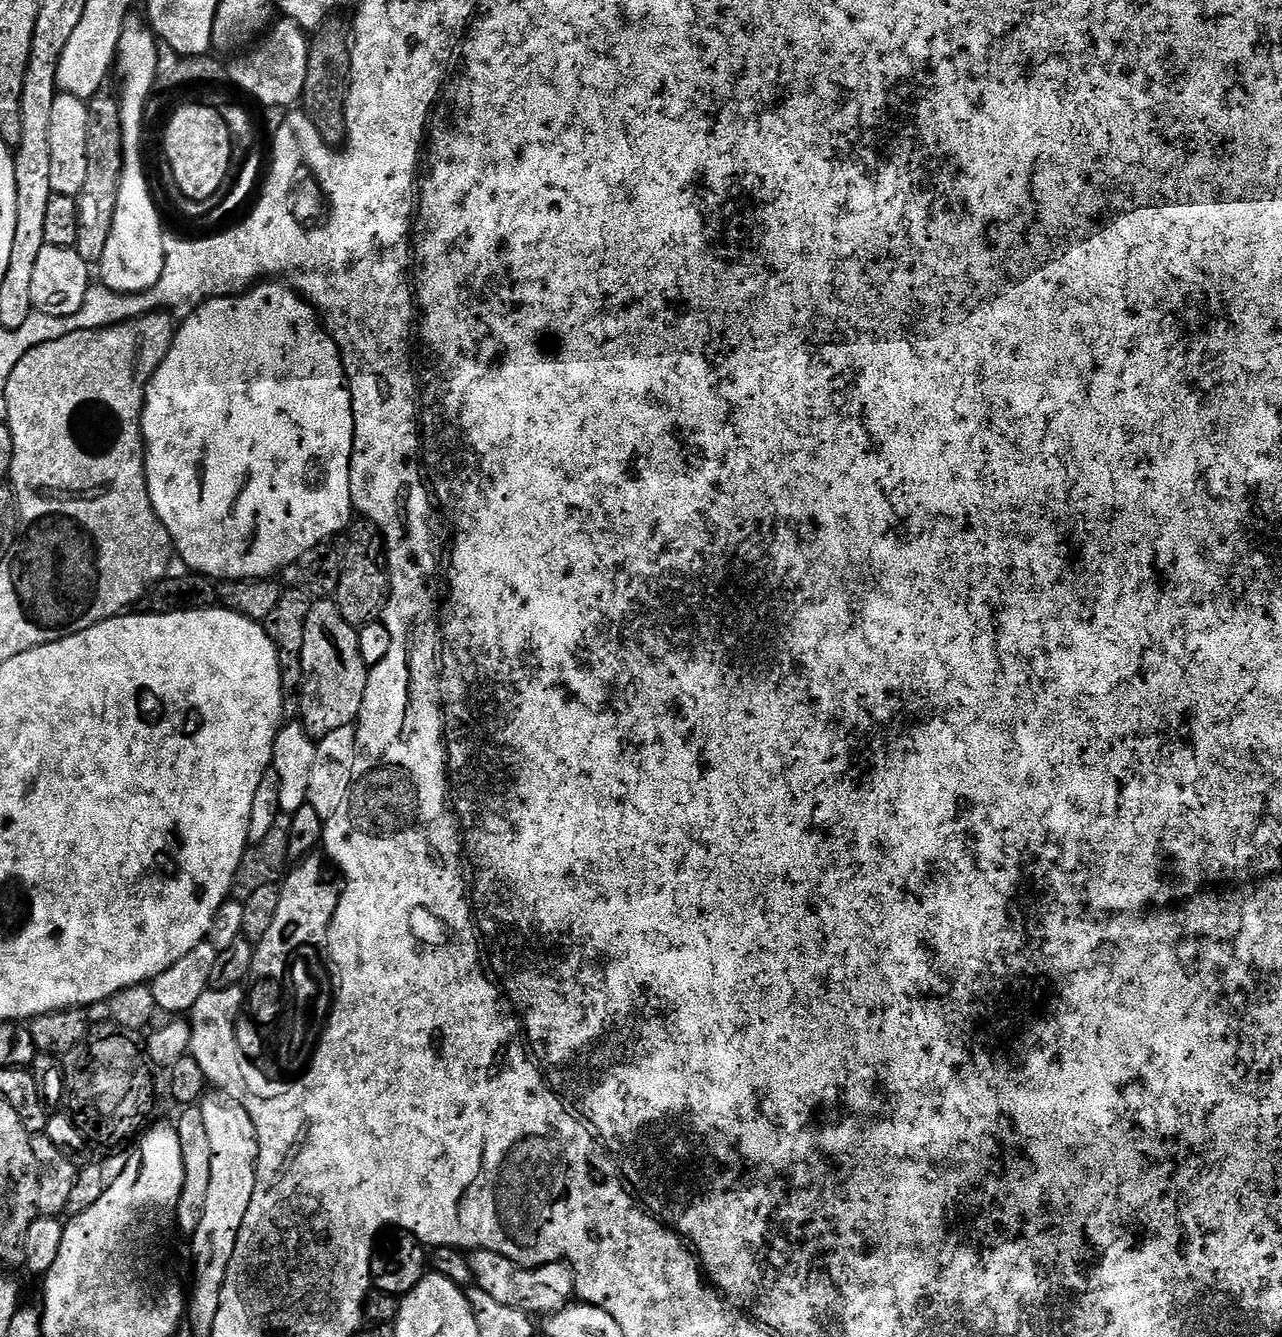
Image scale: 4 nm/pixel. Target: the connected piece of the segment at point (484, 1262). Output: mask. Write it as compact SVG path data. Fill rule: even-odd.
M473 1251L468 1260L475 1287L486 1290L490 1298L502 1302L502 1306L514 1306L518 1310L547 1318L558 1310L567 1308L574 1300L574 1277L567 1263L544 1264L540 1268L521 1268L497 1252Z

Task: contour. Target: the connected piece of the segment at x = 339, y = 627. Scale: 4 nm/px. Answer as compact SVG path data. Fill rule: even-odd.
M316 598L309 603L300 661L304 678L298 692L298 720L309 736L319 738L334 734L334 730L342 730L342 726L355 725L360 718L370 668L362 660L357 629L342 618L335 599Z

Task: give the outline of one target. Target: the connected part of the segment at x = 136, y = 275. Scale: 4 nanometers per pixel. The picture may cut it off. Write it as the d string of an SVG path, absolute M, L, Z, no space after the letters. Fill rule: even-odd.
M129 19L122 30L116 50L115 75L120 75L118 99L120 121L124 131L124 165L118 190L118 202L114 210L114 226L110 226L110 238L98 265L99 283L124 296L133 296L150 290L162 278L164 265L164 238L166 229L160 221L148 176L144 173L144 160L140 157L140 135L144 132L144 111L152 96L152 87L158 84L161 45L158 37L143 19ZM157 44L157 45L156 45ZM160 68L160 69L159 69ZM156 71L157 76L156 76Z

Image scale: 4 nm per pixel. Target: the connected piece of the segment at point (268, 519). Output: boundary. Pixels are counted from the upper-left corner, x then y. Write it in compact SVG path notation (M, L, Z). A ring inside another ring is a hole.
M261 282L248 289L243 294L235 296L217 296L214 300L205 300L196 311L183 317L184 324L175 329L172 338L172 349L166 354L166 358L158 366L158 370L150 378L148 389L144 395L144 416L140 420L140 431L144 437L144 473L148 483L148 493L150 502L172 539L172 546L177 557L184 559L184 564L193 573L199 574L204 578L211 578L216 582L227 582L229 580L247 580L255 582L265 578L272 578L283 573L284 569L289 568L294 561L302 558L306 550L314 550L320 544L327 544L336 536L344 527L347 529L353 523L354 509L352 499L350 498L350 462L352 461L352 447L354 446L354 410L352 409L352 396L348 392L346 377L344 375L344 364L340 360L340 351L338 346L333 342L325 330L323 323L316 311L307 300L298 292L293 292L287 284L283 282Z

